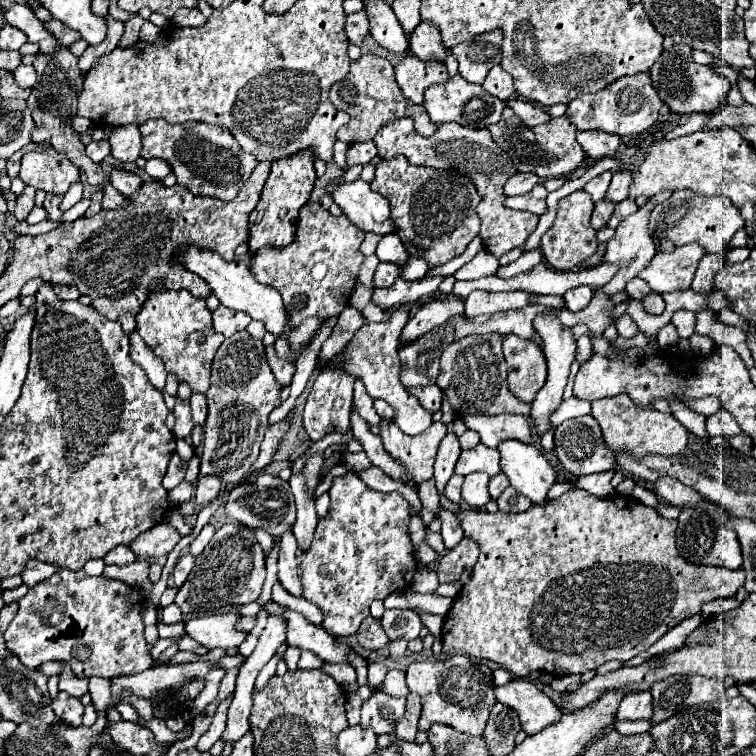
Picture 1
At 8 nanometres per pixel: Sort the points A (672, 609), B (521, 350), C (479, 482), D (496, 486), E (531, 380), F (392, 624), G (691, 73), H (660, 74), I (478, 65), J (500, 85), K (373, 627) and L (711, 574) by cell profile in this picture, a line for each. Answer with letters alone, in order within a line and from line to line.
A L
B E
C
D
F
G H
I
J
K

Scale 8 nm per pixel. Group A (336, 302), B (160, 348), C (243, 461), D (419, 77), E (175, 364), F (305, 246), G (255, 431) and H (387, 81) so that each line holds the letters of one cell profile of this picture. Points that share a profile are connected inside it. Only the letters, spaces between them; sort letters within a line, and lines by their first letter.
A F
B E
C G
D
H

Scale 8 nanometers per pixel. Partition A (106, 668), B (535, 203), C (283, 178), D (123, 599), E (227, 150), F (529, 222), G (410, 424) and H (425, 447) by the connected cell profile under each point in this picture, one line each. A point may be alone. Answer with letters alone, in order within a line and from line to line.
A D
B
C
E
F
G
H

